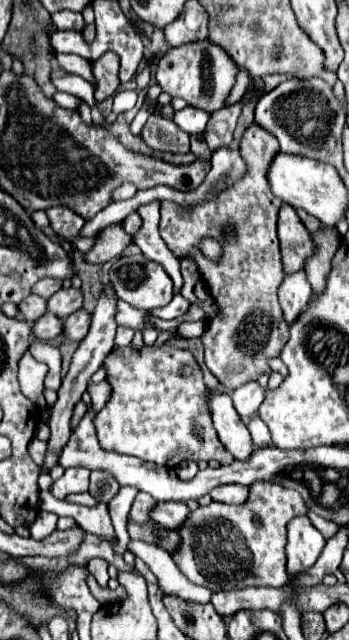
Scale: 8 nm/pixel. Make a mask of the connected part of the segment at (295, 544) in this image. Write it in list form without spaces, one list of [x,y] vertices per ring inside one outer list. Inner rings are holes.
[[[306,515],[294,517],[288,523],[288,575],[298,575],[298,571],[306,571],[306,567],[312,567],[324,545],[326,539]]]

